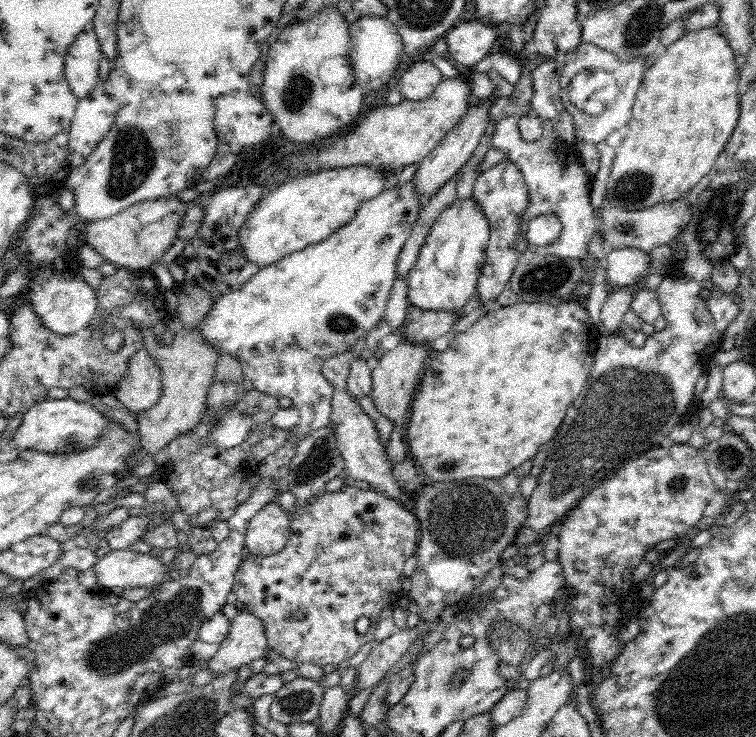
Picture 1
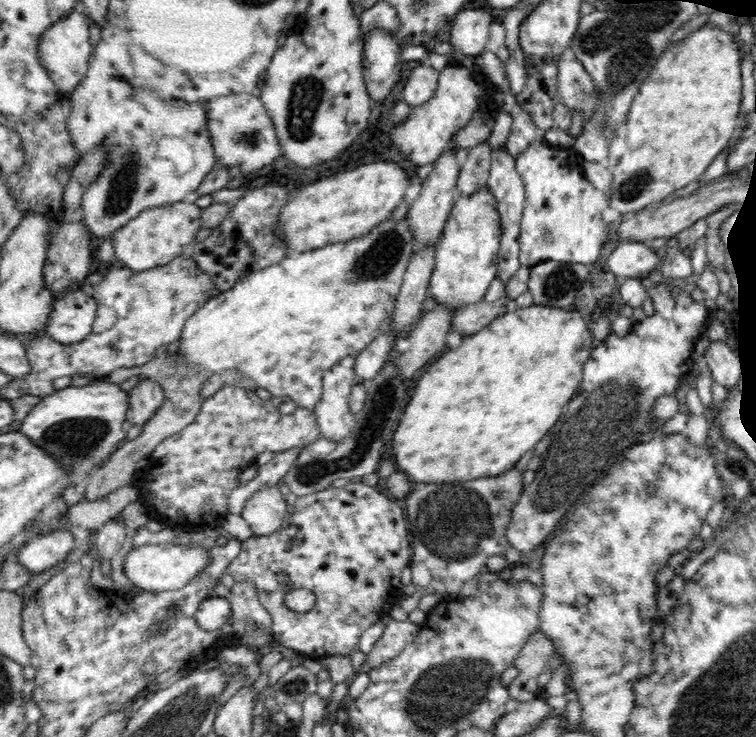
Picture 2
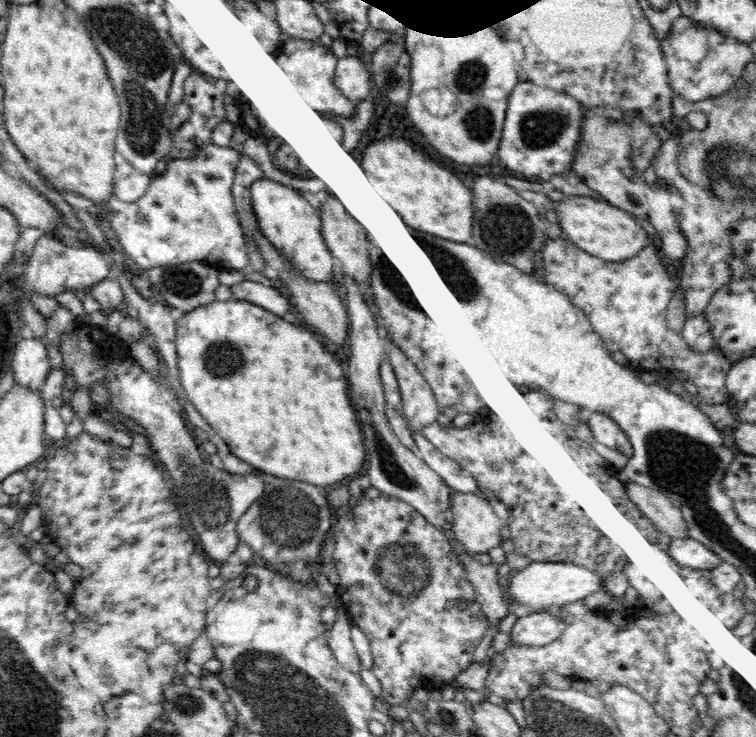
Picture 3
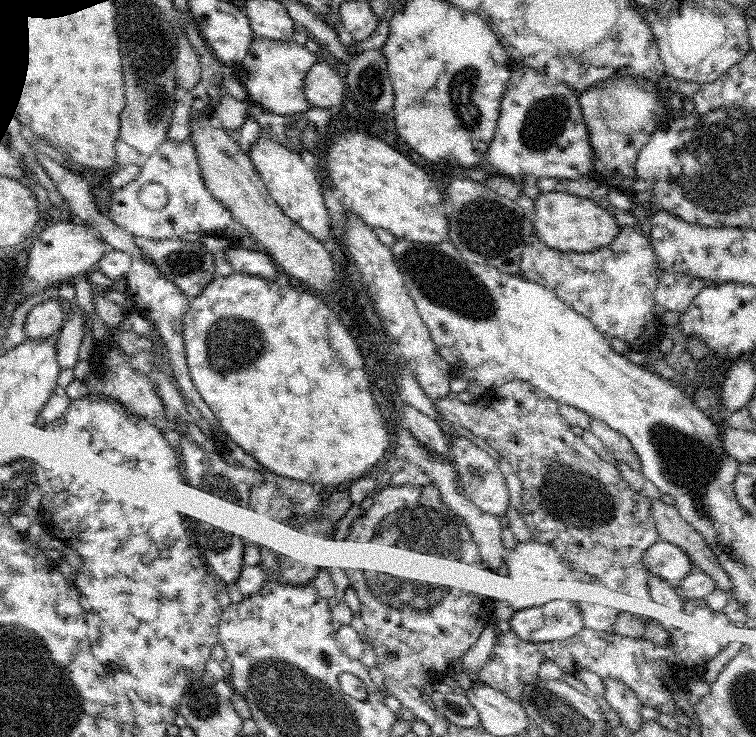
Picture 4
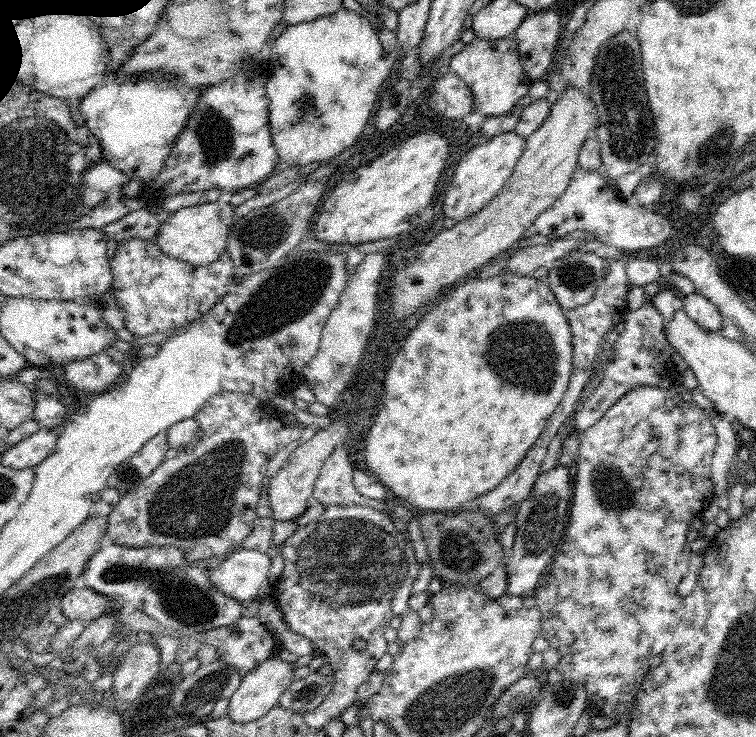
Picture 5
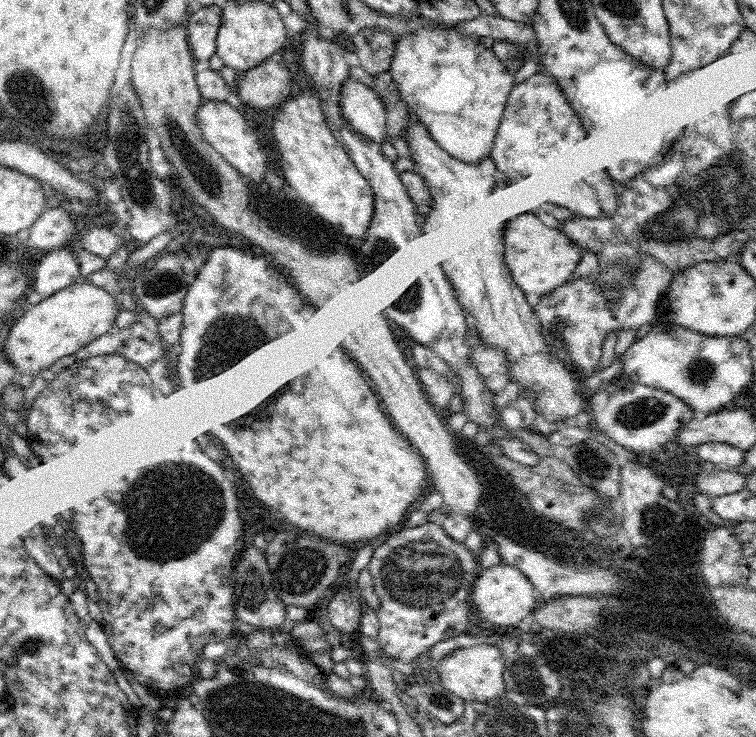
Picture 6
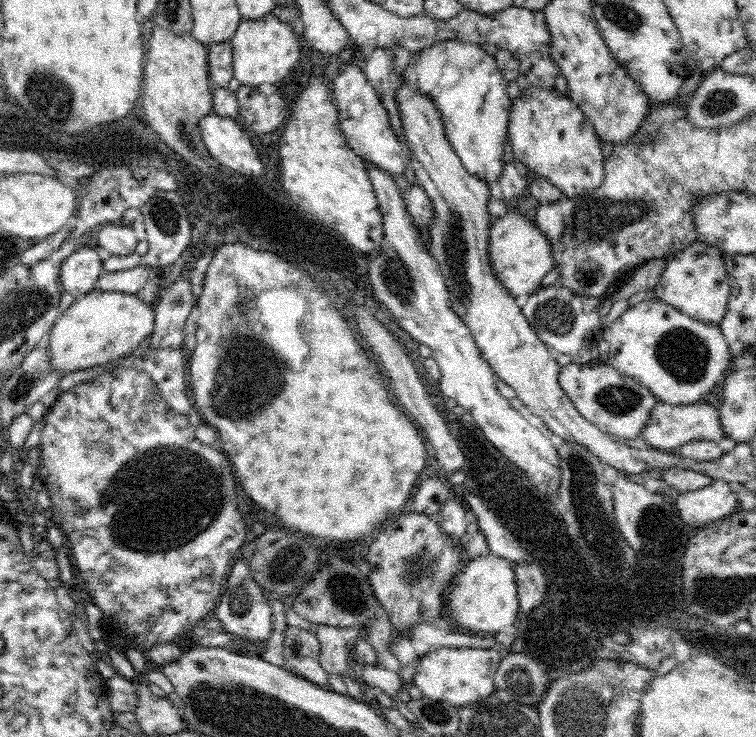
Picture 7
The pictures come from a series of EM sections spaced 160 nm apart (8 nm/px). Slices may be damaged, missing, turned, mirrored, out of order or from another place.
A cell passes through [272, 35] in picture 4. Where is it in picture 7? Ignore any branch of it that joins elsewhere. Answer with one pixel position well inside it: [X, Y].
[254, 0]

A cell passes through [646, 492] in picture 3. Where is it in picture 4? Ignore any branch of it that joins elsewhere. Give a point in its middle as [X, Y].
[672, 529]

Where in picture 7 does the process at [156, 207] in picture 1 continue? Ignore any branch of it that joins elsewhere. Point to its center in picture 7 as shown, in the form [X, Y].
[520, 257]

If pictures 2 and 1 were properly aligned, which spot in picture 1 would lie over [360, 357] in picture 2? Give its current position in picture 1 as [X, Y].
[356, 356]

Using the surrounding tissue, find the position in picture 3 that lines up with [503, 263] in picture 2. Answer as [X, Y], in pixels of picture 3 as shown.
[259, 263]

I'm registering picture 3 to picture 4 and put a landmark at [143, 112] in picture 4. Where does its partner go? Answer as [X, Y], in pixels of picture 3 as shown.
[133, 133]

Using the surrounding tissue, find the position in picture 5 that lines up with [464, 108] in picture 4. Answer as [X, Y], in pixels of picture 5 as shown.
[306, 113]

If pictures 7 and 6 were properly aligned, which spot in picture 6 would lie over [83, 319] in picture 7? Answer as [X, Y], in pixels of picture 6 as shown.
[65, 306]

